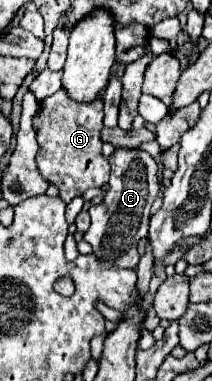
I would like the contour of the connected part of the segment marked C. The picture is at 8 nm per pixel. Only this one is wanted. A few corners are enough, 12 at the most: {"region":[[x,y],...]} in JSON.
{"region":[[117,148],[83,238],[103,266],[135,268],[159,196],[157,162]]}

